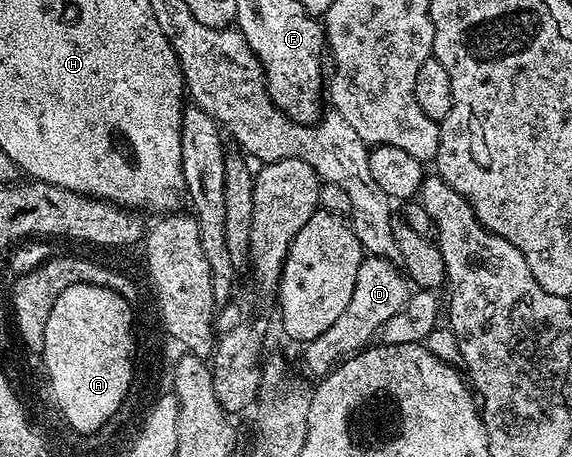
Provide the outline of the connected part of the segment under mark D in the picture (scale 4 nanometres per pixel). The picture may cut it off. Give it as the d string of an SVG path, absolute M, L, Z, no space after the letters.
M363 257L356 272L356 284L352 288L352 300L348 300L348 308L340 312L336 324L332 324L328 332L305 343L302 366L308 377L321 380L347 356L369 347L375 341L381 326L405 308L411 298L412 283L404 276L403 271L394 265L389 258Z

